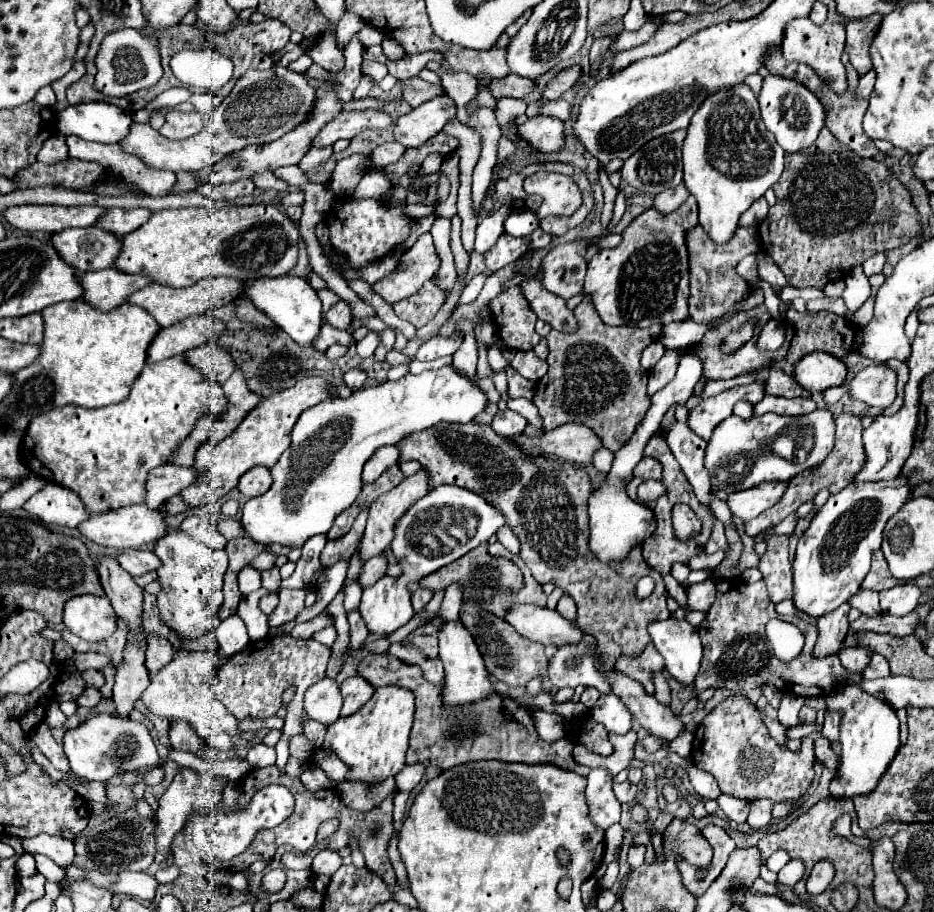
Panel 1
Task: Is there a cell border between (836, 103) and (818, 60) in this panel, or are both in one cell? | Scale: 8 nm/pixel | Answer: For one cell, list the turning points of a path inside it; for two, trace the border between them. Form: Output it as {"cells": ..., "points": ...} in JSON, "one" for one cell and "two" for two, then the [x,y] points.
{"cells":"two","points":[[791,62],[803,63],[806,64],[806,67],[811,67],[829,85],[831,90],[838,93],[845,93],[847,91],[846,65]]}

